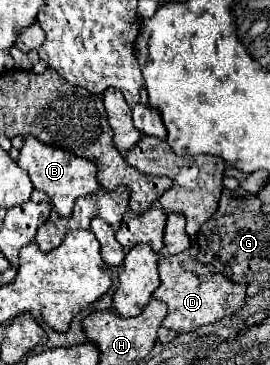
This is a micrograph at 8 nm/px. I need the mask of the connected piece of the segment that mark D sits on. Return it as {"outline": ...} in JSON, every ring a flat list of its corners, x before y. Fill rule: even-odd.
{"outline":[[191,246,173,256,161,256,159,276,161,286,153,292,153,298,165,300,169,314,163,320,163,326,173,332,191,332,199,326,213,324,225,316,233,316,245,308,245,284,233,284,227,276,217,272,209,264,201,264,197,258,197,248]]}

